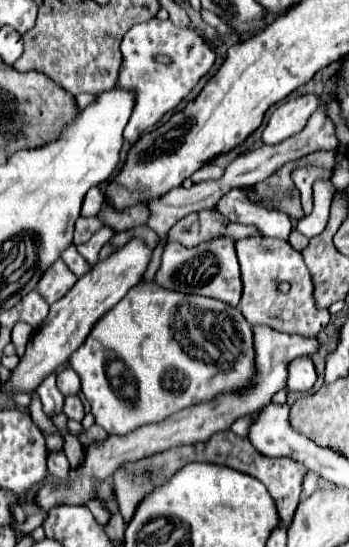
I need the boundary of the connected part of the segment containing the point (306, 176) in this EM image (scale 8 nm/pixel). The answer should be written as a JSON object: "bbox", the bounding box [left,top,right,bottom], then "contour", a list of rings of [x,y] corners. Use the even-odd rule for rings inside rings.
{"bbox":[291,166,333,216],"contour":[[[301,166],[297,170],[293,170],[291,180],[297,186],[299,194],[301,194],[301,204],[303,204],[303,212],[305,216],[309,214],[309,210],[313,210],[313,184],[317,179],[331,179],[333,174],[329,170],[314,167],[314,166]]]}

